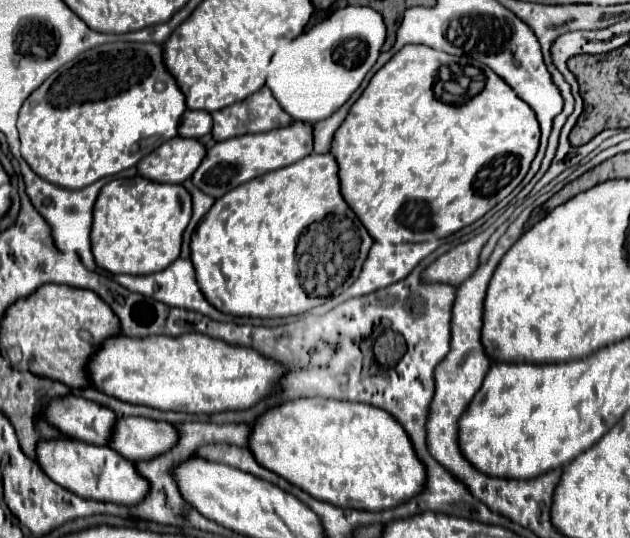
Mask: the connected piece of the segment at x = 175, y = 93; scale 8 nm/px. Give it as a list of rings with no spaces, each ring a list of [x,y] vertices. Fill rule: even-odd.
[[[106,43],[80,53],[72,63],[54,71],[24,101],[18,115],[20,153],[30,169],[48,183],[64,189],[82,189],[102,177],[116,175],[136,165],[164,141],[176,137],[182,113],[186,111],[184,95],[166,71],[162,49],[156,43]]]

